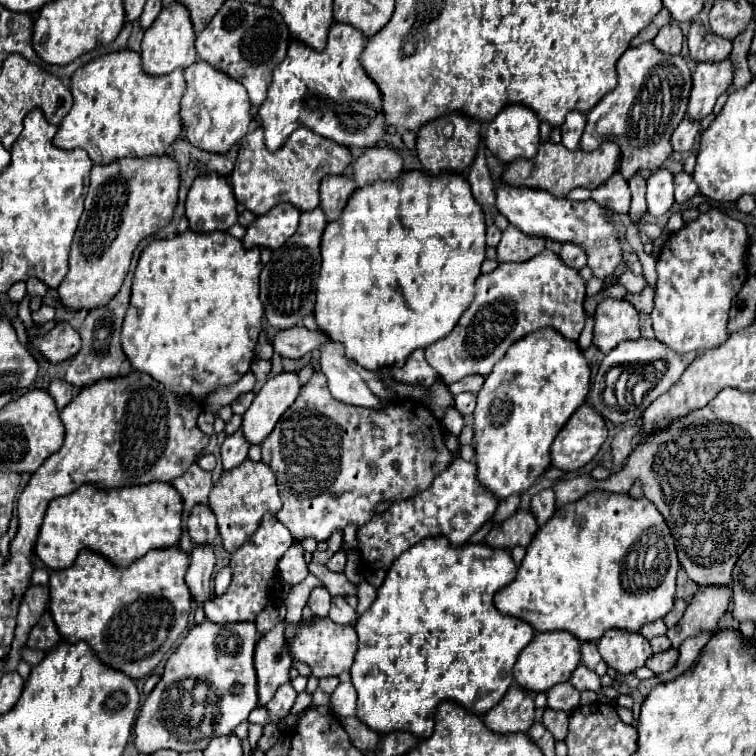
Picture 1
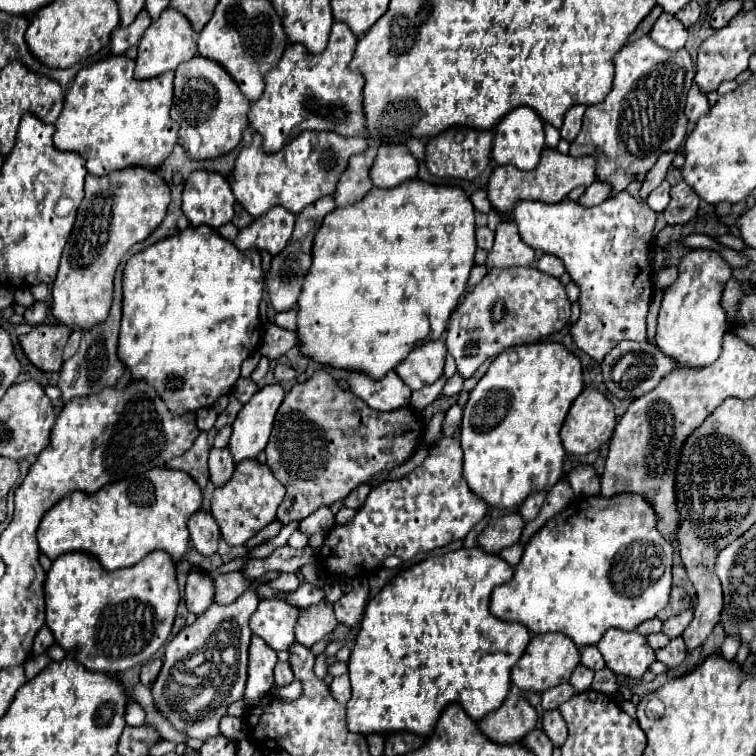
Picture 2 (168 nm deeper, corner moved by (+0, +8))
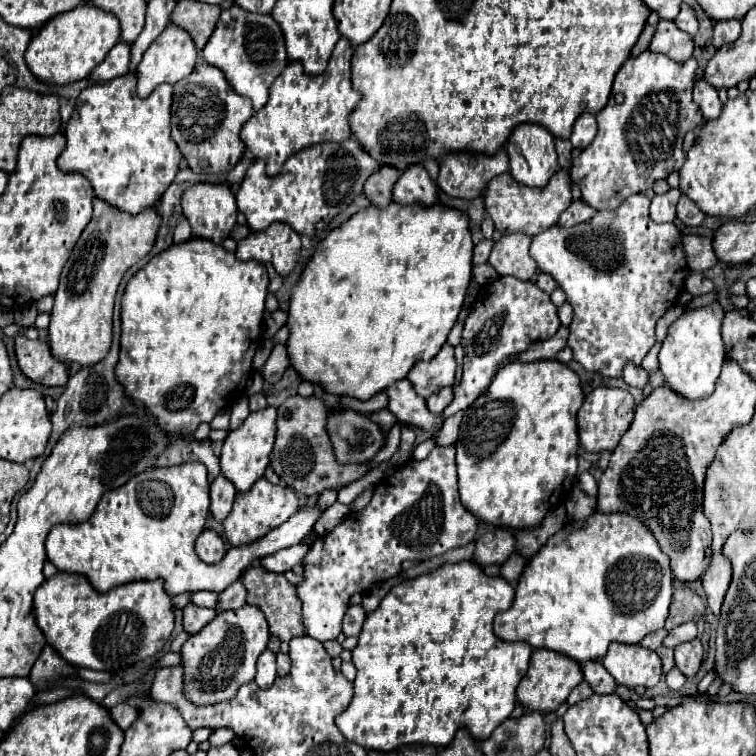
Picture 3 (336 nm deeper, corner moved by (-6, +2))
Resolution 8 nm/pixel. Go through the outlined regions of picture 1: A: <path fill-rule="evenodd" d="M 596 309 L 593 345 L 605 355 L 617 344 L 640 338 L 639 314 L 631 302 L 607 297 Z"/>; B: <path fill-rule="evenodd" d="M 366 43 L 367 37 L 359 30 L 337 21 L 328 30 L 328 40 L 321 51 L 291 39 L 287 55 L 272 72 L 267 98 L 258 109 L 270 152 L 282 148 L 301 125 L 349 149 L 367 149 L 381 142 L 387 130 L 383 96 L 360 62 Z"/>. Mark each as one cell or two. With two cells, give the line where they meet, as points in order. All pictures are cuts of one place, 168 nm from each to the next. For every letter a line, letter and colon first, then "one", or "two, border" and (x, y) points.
A: one
B: one

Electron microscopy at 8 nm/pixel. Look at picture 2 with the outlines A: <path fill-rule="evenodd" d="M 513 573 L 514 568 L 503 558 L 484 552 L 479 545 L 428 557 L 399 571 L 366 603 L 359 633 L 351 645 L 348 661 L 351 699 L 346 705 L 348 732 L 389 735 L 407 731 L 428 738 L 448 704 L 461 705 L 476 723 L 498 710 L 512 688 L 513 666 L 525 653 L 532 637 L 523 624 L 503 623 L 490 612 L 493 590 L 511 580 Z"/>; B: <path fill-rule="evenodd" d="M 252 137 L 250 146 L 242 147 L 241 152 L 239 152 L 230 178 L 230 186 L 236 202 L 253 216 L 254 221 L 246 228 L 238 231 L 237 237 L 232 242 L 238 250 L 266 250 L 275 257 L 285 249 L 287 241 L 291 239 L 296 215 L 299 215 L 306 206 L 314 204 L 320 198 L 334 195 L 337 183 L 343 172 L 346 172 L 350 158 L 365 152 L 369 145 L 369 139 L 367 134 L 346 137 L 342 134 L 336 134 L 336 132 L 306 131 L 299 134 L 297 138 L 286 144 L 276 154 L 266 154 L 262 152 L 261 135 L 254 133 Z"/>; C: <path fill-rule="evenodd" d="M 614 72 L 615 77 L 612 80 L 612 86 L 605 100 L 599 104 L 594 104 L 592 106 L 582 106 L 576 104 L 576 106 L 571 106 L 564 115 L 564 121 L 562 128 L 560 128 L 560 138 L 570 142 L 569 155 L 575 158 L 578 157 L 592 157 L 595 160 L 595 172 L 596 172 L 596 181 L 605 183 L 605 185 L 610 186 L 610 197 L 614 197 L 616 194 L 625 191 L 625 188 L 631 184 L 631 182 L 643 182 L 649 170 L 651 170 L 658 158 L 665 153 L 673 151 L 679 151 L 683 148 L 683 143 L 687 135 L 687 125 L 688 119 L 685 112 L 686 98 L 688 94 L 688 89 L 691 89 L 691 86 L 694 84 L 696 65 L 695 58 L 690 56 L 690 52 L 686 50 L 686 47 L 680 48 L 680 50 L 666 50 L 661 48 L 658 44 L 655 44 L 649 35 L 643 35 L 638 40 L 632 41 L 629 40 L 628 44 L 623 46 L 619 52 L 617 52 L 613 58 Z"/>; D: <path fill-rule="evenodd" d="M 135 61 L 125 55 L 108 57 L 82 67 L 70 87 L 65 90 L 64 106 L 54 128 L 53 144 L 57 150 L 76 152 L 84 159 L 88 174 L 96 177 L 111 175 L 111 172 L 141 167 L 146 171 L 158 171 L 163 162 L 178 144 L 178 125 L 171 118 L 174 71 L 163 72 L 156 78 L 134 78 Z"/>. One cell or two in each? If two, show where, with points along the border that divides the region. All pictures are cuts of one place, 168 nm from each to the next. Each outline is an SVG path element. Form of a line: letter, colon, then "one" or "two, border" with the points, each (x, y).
A: one
B: two, border (295, 215), (282, 206), (274, 205), (254, 219)
C: two, border (586, 107), (582, 115), (580, 130), (570, 143)
D: one

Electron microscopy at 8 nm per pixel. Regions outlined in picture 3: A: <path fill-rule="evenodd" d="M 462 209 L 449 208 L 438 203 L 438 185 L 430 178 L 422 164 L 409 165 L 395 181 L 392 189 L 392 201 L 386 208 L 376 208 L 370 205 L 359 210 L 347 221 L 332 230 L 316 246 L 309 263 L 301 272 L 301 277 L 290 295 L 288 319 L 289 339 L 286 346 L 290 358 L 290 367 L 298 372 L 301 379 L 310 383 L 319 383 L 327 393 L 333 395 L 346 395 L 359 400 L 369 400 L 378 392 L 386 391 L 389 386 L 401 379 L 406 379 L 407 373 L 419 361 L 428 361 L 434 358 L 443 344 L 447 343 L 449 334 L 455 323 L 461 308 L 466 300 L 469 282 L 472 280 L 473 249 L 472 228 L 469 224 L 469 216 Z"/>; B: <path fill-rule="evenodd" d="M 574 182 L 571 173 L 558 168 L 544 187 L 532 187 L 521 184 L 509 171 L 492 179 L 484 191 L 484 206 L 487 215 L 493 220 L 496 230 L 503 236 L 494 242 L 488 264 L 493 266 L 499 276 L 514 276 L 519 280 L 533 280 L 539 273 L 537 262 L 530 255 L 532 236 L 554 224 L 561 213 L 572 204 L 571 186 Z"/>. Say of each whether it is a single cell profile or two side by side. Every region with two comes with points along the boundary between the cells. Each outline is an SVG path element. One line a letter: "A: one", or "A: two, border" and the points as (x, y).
A: two, border (392, 201), (395, 200), (398, 203), (405, 204), (420, 202), (425, 205), (437, 203)
B: two, border (503, 235), (505, 233), (520, 232), (527, 233), (531, 237)

